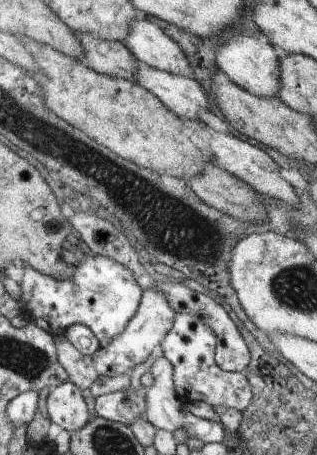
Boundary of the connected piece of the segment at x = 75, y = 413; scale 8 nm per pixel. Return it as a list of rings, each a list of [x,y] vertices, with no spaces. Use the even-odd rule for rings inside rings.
[[[73,382],[51,389],[47,399],[47,411],[51,423],[59,424],[69,433],[80,431],[87,425],[87,403]]]

